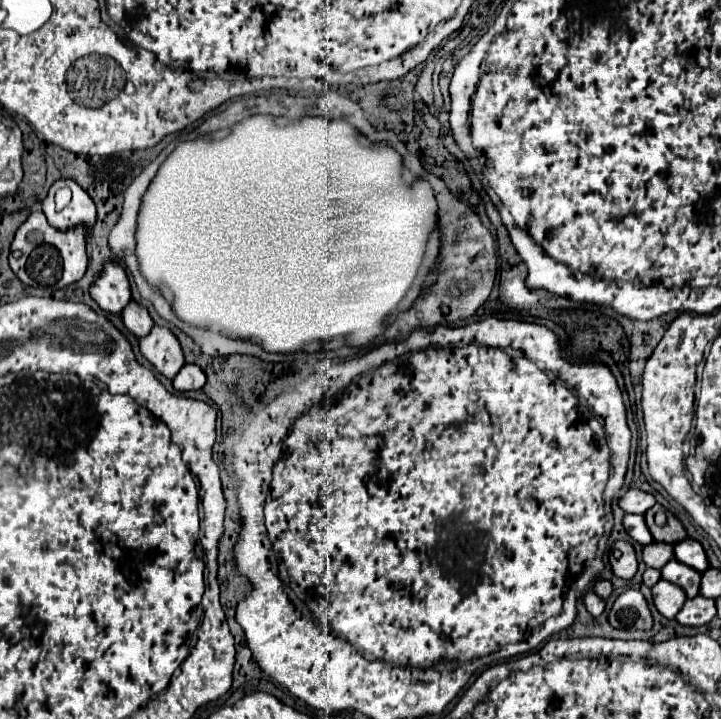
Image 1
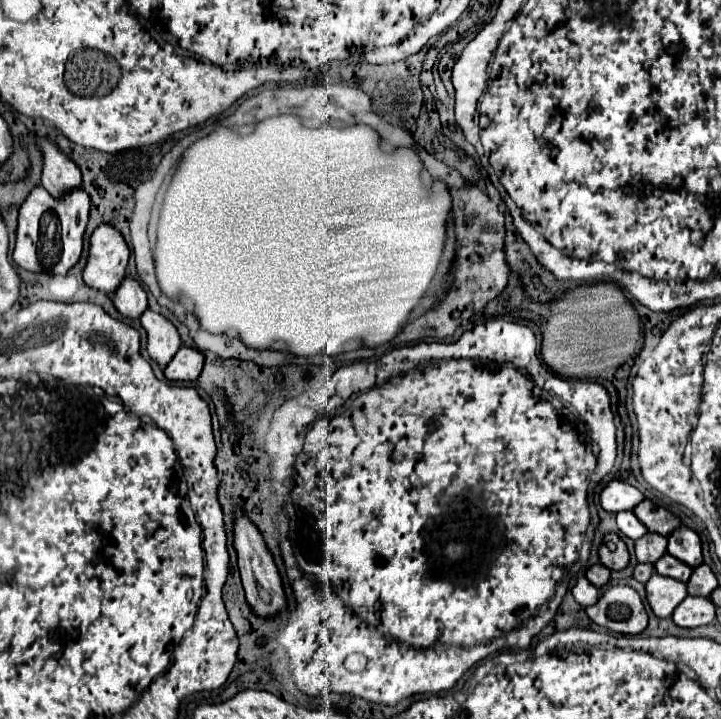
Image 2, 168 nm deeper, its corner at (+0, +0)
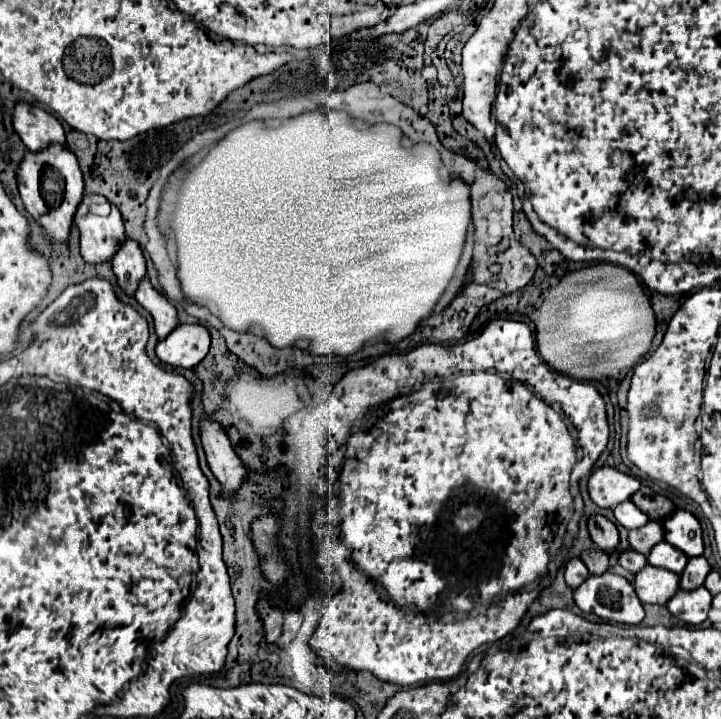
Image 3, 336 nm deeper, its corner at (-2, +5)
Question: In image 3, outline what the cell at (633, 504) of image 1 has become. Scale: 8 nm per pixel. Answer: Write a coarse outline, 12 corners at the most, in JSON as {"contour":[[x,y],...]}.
{"contour":[[612,467],[590,473],[588,493],[598,507],[614,507],[640,487]]}

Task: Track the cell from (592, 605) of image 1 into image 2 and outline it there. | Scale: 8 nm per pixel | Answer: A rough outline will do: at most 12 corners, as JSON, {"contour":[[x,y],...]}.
{"contour":[[580,578],[572,594],[584,608],[598,602],[598,588]]}

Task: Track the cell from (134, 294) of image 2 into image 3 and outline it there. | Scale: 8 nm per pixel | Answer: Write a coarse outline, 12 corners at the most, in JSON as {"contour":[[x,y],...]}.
{"contour":[[124,239],[112,257],[118,285],[134,295],[146,275],[138,241]]}

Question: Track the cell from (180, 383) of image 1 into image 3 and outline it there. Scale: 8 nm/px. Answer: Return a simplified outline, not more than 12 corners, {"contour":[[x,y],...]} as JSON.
{"contour":[[178,325],[156,355],[196,367],[210,349],[204,325]]}

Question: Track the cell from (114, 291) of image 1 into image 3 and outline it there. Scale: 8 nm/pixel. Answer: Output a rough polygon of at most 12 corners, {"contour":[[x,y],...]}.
{"contour":[[86,193],[74,215],[88,263],[110,261],[126,237],[114,205],[106,217],[88,213],[104,203]]}

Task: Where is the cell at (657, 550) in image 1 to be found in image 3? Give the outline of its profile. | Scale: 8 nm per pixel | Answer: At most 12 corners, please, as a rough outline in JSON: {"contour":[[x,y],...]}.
{"contour":[[648,521],[628,533],[630,547],[642,555],[664,539],[662,525]]}

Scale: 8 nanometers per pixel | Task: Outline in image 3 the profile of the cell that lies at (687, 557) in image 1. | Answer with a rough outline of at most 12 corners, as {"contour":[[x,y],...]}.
{"contour":[[684,509],[662,519],[664,541],[698,557],[702,527]]}

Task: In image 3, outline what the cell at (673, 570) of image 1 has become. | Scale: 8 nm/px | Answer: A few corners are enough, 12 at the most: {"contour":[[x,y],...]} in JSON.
{"contour":[[666,541],[654,545],[650,565],[680,573],[688,557]]}

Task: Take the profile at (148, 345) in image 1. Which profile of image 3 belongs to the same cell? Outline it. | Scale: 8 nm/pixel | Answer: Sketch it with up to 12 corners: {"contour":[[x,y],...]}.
{"contour":[[140,279],[134,297],[154,317],[158,339],[178,325],[176,307]]}

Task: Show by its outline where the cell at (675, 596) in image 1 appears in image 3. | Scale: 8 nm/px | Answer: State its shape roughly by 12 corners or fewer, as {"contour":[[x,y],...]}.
{"contour":[[644,565],[634,579],[642,603],[666,605],[678,573]]}

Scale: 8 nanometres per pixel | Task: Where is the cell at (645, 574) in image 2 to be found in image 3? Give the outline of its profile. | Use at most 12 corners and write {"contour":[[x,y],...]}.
{"contour":[[638,551],[620,553],[618,563],[636,573],[646,565],[646,555]]}

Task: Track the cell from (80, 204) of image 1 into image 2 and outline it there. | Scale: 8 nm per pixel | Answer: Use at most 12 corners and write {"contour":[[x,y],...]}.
{"contour":[[48,140],[44,154],[42,186],[62,196],[82,188],[78,166]]}

